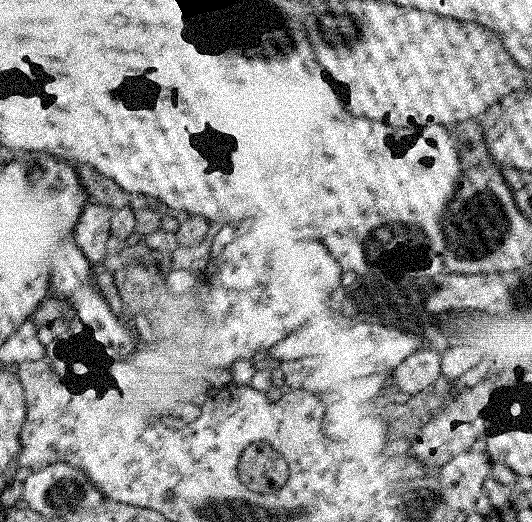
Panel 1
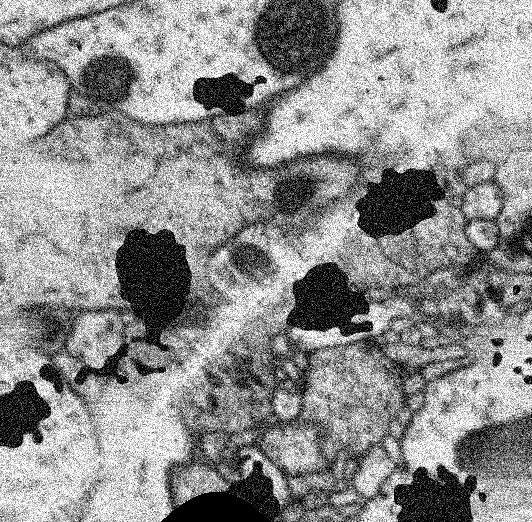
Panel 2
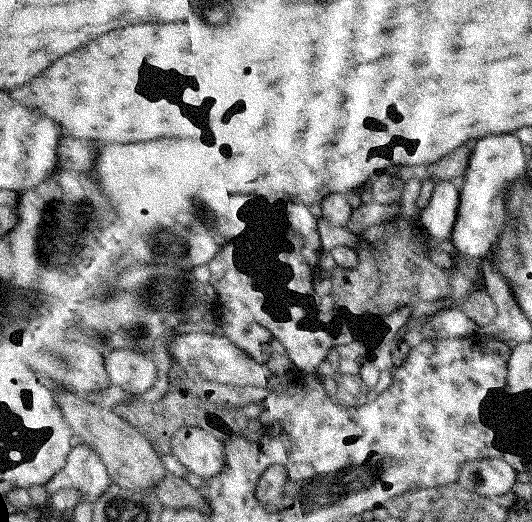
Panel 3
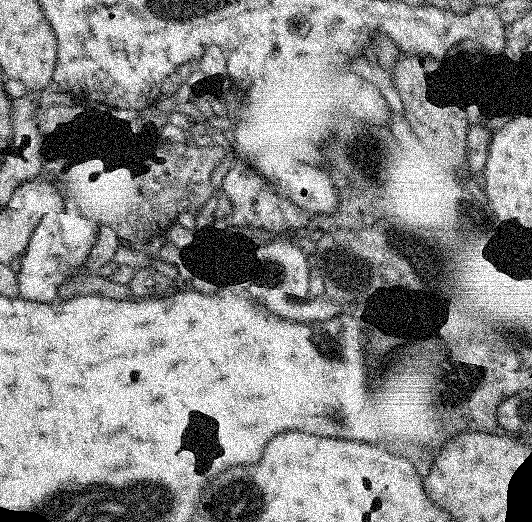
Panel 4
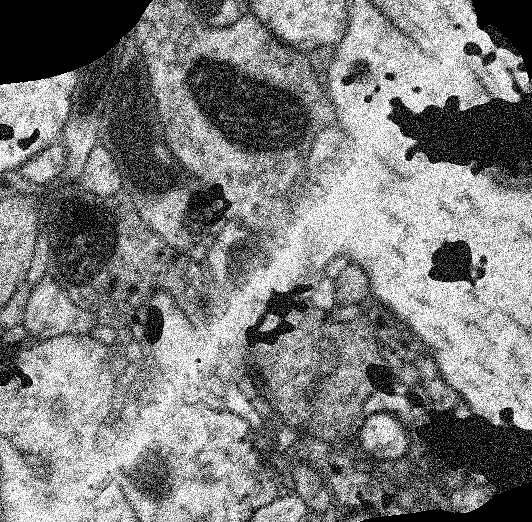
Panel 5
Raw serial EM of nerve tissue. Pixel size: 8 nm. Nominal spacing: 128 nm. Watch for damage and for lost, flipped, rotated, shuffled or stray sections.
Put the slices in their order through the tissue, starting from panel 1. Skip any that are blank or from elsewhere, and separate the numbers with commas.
1, 3, 4, 5, 2

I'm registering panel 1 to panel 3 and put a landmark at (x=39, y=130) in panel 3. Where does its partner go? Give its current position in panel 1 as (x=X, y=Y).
(x=494, y=113)

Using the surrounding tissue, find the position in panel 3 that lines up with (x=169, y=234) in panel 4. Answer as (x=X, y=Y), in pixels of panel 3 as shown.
(x=351, y=229)

